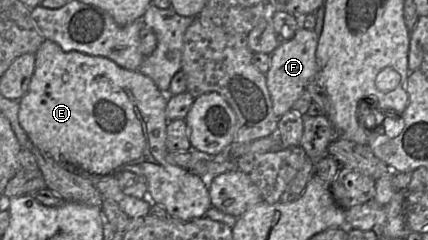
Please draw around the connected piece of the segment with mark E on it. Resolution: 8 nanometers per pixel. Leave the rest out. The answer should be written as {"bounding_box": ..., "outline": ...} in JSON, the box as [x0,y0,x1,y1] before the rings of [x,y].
{"bounding_box":[18,40,212,220],"outline":[[[44,40],[35,54],[34,73],[30,80],[28,90],[19,100],[18,118],[20,125],[27,133],[33,146],[46,152],[67,171],[78,174],[82,177],[84,177],[85,173],[93,175],[119,175],[123,171],[133,172],[146,179],[148,200],[150,200],[151,203],[156,203],[162,206],[167,211],[168,216],[181,220],[199,219],[204,217],[206,212],[212,207],[208,190],[208,180],[177,166],[176,164],[170,163],[167,160],[167,154],[169,152],[166,145],[166,130],[169,122],[166,117],[168,97],[169,95],[162,93],[158,89],[151,78],[142,74],[138,70],[127,70],[105,57],[91,56],[78,51],[65,52],[57,43],[50,40]]]}

